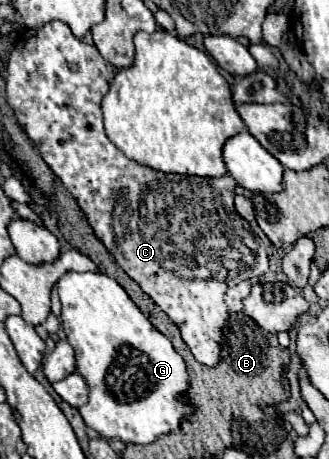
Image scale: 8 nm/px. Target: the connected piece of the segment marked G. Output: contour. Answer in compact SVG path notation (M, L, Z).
M66 273L58 279L62 303L62 325L70 343L78 351L78 371L88 381L88 403L78 407L84 423L102 439L120 439L124 443L154 443L160 435L174 433L182 421L194 415L194 405L188 399L190 375L184 359L176 353L170 339L162 335L148 317L138 309L130 295L104 273Z

